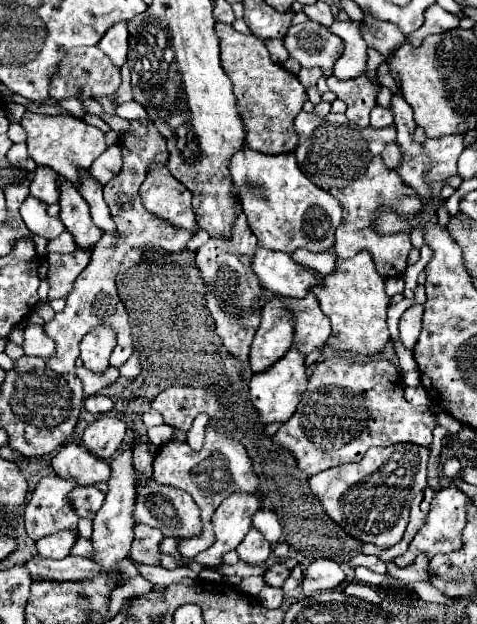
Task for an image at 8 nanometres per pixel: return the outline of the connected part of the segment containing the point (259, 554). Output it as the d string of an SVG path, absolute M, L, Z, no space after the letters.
M255 527L249 529L249 533L247 533L245 539L241 541L241 545L237 547L237 553L239 553L241 561L245 561L245 563L255 563L255 565L265 563L265 561L269 559L271 551L273 551L273 549L271 549L271 543L269 543Z

